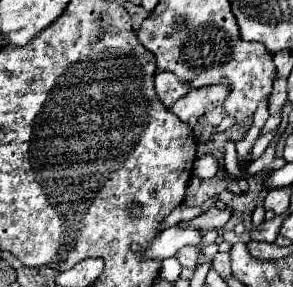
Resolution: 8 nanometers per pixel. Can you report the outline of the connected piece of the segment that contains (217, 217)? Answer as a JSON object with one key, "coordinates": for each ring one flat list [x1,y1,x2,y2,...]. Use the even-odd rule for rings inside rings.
{"coordinates":[[213,207,209,213,193,219,191,225,195,225,197,229,203,229,203,231,207,231,207,229,219,229,219,227,223,227,233,217,233,213,235,213,233,207,225,207,225,209]]}

